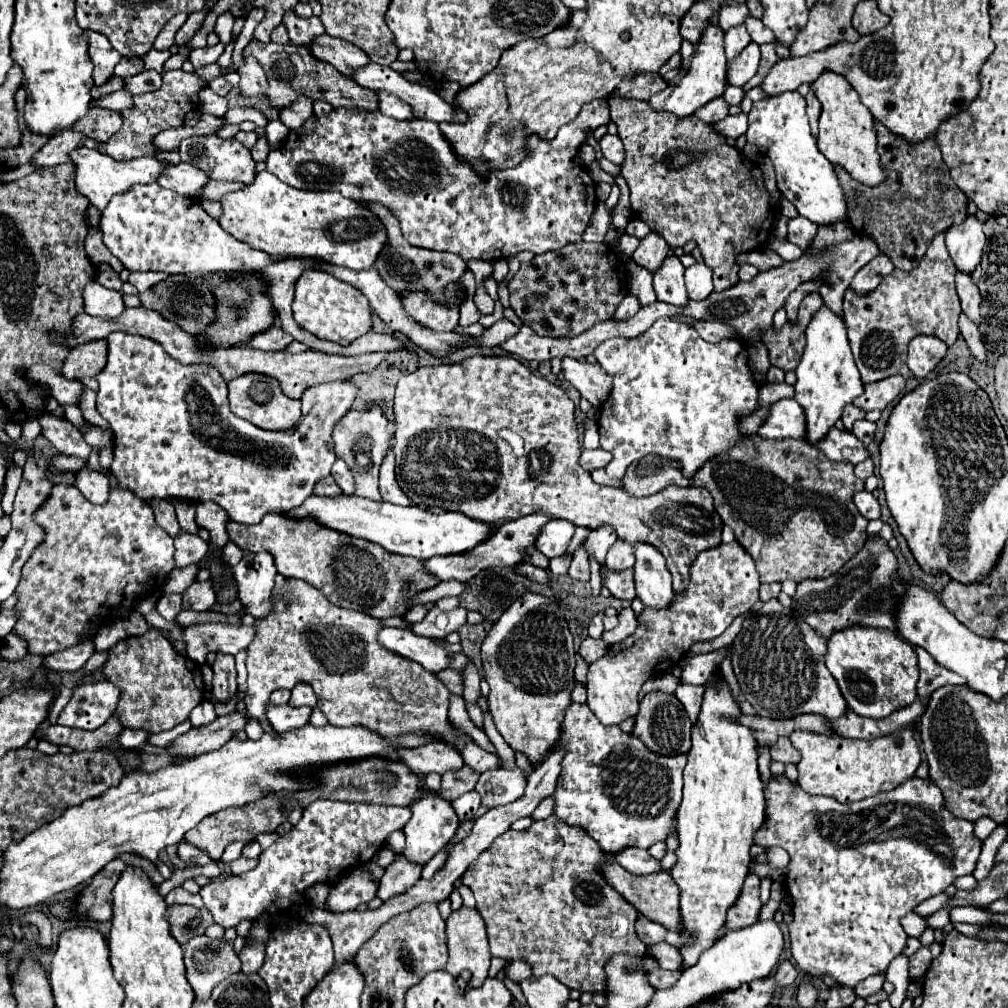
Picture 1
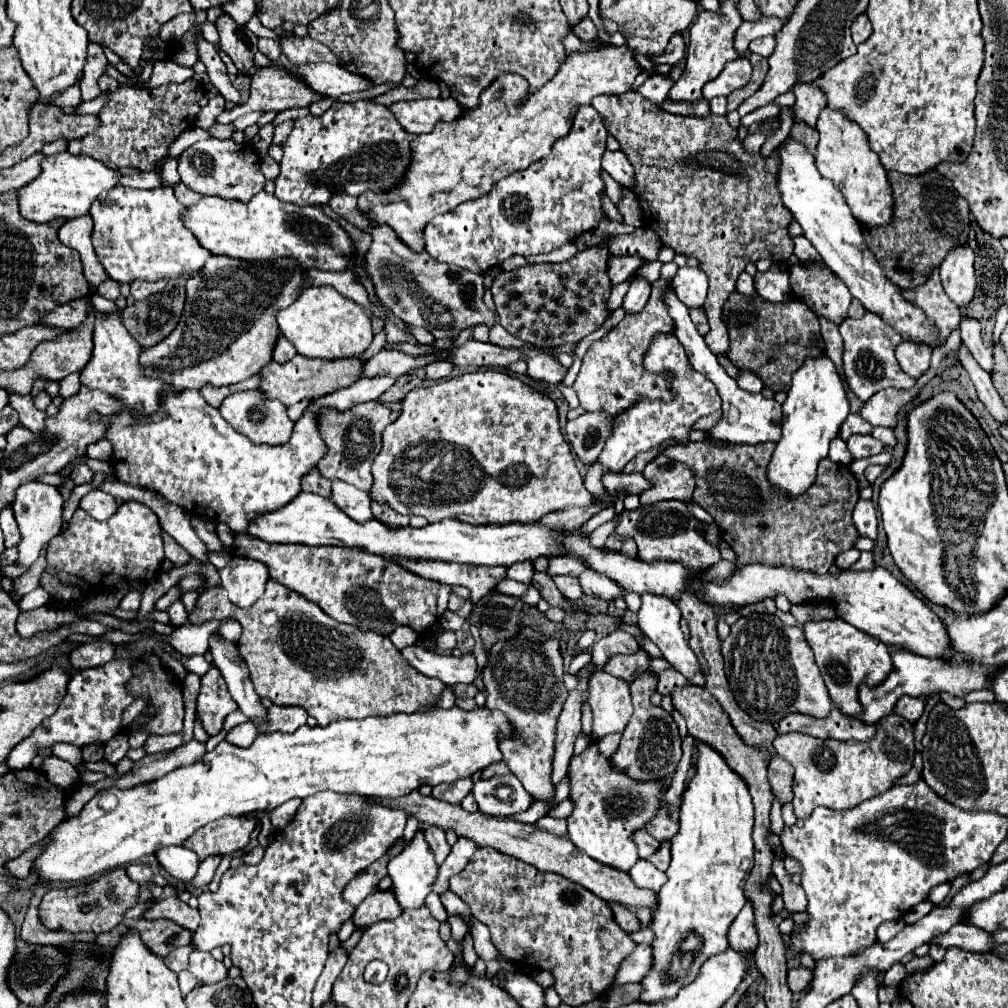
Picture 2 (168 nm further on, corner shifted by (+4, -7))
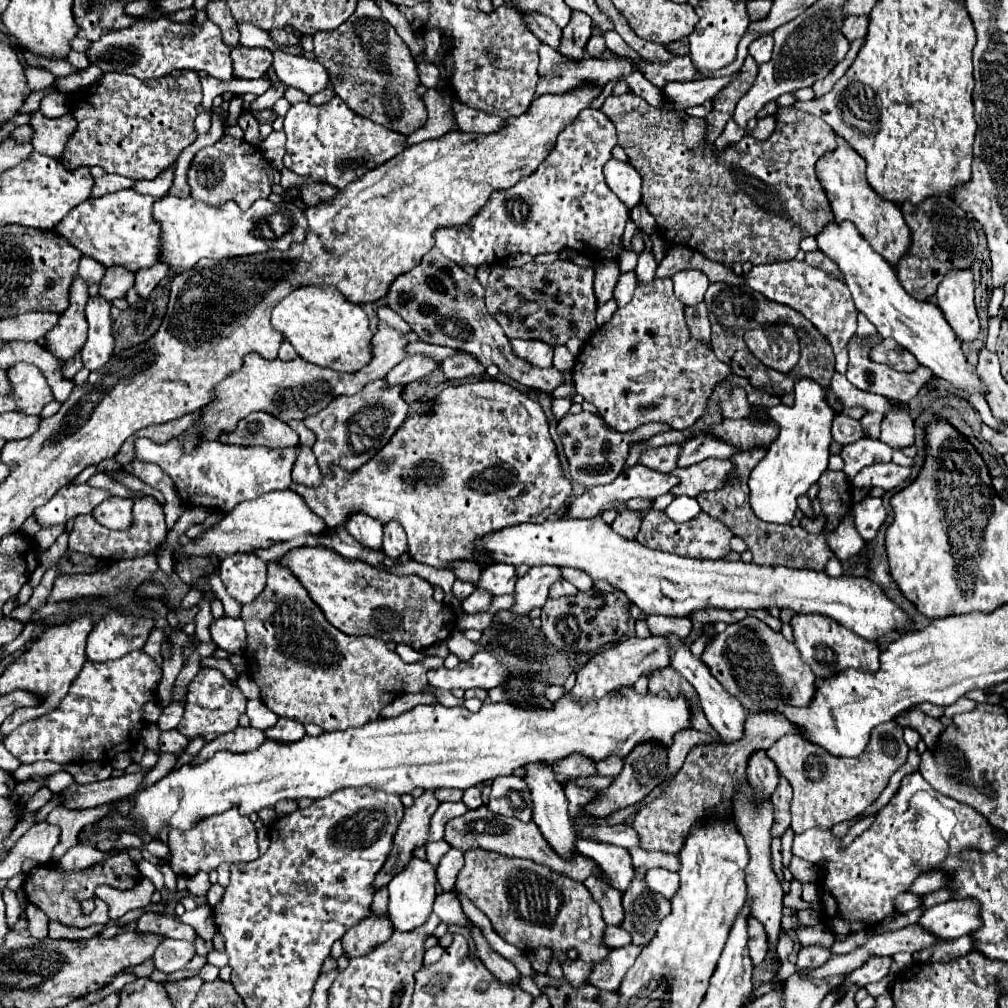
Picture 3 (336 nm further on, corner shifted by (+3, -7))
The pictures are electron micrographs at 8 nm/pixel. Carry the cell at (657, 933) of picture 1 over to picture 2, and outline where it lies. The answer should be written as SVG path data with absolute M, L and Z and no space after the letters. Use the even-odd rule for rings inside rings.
M610 904L610 906L614 910L614 918L616 918L616 922L620 924L622 930L626 930L628 934L632 934L632 932L636 932L636 930L642 928L640 920L636 918L636 914L632 910L628 910L628 908L620 906L620 904Z

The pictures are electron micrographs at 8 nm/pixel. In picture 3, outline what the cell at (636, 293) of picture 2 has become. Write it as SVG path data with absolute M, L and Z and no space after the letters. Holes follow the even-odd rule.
M643 250L639 254L639 262L637 262L637 268L635 268L635 274L637 274L639 282L643 282L643 284L653 282L655 270L657 270L657 262L653 258L653 252L651 250Z

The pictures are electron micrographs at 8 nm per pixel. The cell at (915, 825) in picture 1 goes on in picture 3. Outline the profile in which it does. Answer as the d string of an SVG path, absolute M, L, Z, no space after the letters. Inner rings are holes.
M913 772L901 780L901 786L895 792L895 796L889 800L885 808L881 808L881 812L877 812L875 824L869 830L865 830L857 840L853 840L853 844L847 850L839 850L839 842L831 836L831 830L811 828L795 836L793 842L795 856L809 860L813 864L821 862L827 864L825 878L820 882L825 924L839 940L847 936L847 928L849 934L869 930L875 924L879 924L885 916L893 914L895 896L907 892L911 882L917 876L921 876L923 870L933 868L939 862L943 862L947 856L959 854L967 848L977 848L981 852L987 852L993 846L997 846L997 842L1001 840L997 838L997 834L993 834L993 826L989 824L989 820L985 820L971 806L955 800L953 800L953 812L957 816L957 826L951 838L945 840L939 834L933 816L915 810L911 806L911 798L917 792L929 792L933 794L933 798L943 800L943 804L947 800L945 796L935 792L919 772Z

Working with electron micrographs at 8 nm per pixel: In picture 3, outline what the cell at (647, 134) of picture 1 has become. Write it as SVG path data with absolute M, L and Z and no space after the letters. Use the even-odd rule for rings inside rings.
M635 94L609 96L601 106L601 112L615 124L619 146L629 156L629 162L639 170L643 178L643 204L657 222L659 234L671 246L689 246L701 252L705 258L731 266L731 262L771 264L779 260L791 260L799 252L799 242L807 236L815 238L821 230L821 222L829 222L833 212L813 214L813 206L821 202L829 204L825 190L815 174L815 164L837 142L833 130L821 122L821 118L801 112L793 106L779 106L775 112L775 132L759 142L743 136L741 142L729 146L723 154L713 154L713 144L705 146L705 120L691 118L685 112L653 110L643 98Z

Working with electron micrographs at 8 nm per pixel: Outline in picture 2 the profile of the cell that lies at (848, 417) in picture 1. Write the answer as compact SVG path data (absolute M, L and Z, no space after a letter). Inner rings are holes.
M848 414L848 418L840 426L840 438L844 440L848 440L852 434L870 434L870 432L872 432L872 424L868 424L858 414Z

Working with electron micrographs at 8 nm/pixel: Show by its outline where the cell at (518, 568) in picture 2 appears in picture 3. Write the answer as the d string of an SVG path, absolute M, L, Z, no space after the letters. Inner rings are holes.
M493 562L491 566L481 570L481 582L477 582L475 588L485 590L491 596L501 596L501 594L513 594L515 582L517 582L517 576L513 566Z

